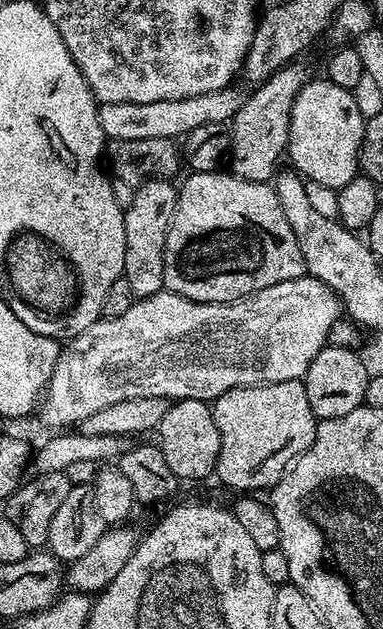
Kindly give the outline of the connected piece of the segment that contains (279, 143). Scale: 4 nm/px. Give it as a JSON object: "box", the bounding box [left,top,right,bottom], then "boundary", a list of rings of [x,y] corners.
{"box":[228,60,311,182],"boundary":[[[295,60],[282,66],[275,72],[267,76],[265,82],[259,82],[247,93],[244,104],[240,112],[236,112],[228,123],[230,146],[228,151],[229,173],[235,174],[240,180],[252,180],[253,182],[270,182],[279,173],[280,165],[278,161],[283,161],[288,144],[288,132],[290,131],[290,117],[292,116],[292,104],[304,88],[304,84],[310,81],[311,71],[306,71],[306,66],[302,60]]]}

